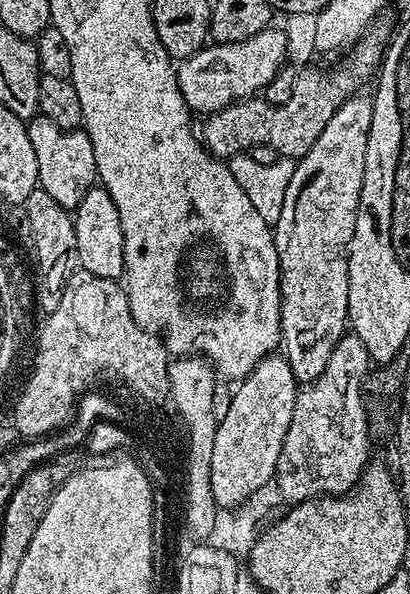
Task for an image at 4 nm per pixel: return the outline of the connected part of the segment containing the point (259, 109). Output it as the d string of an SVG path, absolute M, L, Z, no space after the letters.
M372 32L365 33L360 41L337 61L341 62L333 70L319 70L316 66L308 66L304 71L301 69L294 80L294 92L290 92L290 100L286 100L286 104L271 106L262 96L253 96L239 99L221 110L215 110L213 114L207 115L203 119L202 141L204 145L208 147L208 151L214 157L221 160L227 160L236 154L248 152L256 145L269 145L277 151L281 158L293 160L304 158L306 152L310 152L310 148L318 140L318 136L322 136L322 128L326 128L326 124L330 124L330 116L334 116L334 112L340 110L340 105L363 87L360 85L371 74L373 77L379 71L385 49L385 43L383 41L380 43L372 35Z

